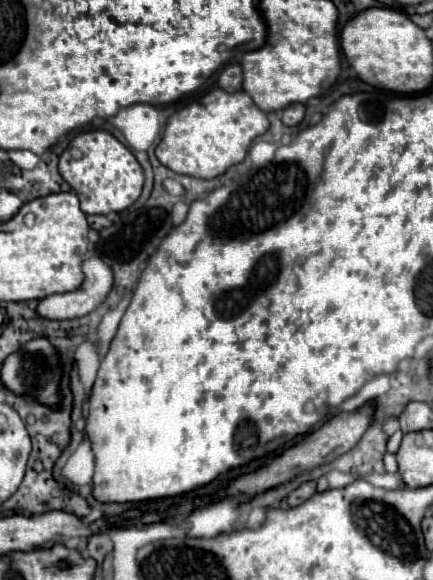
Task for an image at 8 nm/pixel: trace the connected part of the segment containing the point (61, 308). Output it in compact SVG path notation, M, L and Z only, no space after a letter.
M91 256L83 262L83 284L65 294L51 294L39 302L37 312L49 320L81 318L93 312L105 302L113 288L113 270L99 256Z

